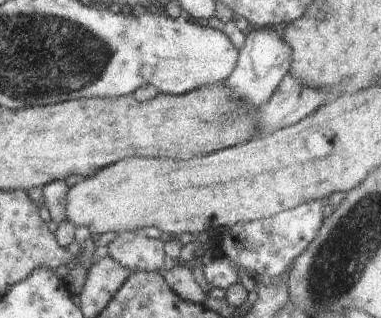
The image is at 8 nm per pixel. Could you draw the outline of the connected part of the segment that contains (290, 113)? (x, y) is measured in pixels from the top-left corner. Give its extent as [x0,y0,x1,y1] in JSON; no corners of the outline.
[258,74,328,131]

